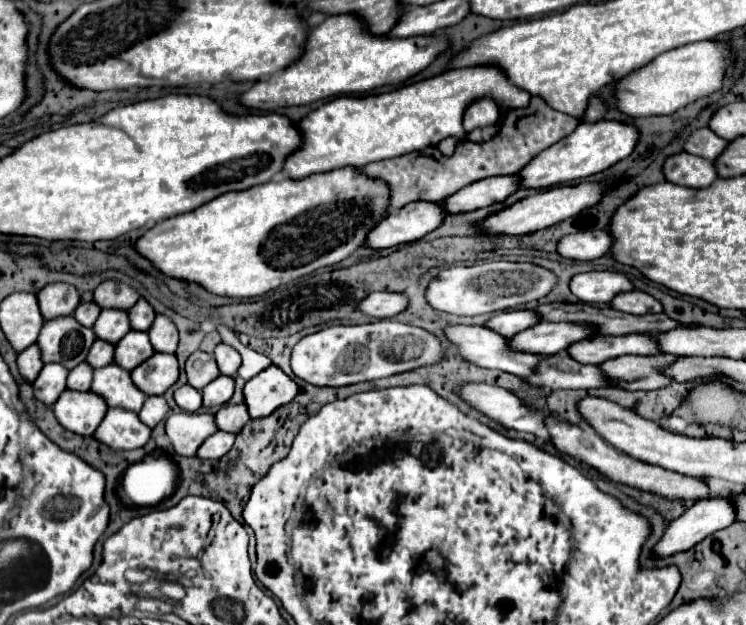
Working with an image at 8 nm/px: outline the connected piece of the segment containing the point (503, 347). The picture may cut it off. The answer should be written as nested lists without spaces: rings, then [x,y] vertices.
[[[446,326],[444,336],[446,336],[448,344],[460,354],[462,360],[466,360],[466,362],[470,362],[474,366],[480,366],[480,368],[494,368],[494,370],[510,372],[510,374],[520,376],[520,378],[534,376],[536,364],[540,362],[540,358],[544,358],[544,356],[532,356],[532,354],[514,352],[506,344],[504,336],[496,336],[496,332],[488,332],[488,328],[484,328],[484,326]]]

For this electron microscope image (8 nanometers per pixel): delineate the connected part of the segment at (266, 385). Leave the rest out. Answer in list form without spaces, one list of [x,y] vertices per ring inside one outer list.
[[[270,366],[244,386],[244,404],[248,408],[250,420],[270,416],[282,404],[288,404],[298,392],[298,386],[280,368]]]

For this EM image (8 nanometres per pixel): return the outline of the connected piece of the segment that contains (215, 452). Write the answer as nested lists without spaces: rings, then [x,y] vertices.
[[[216,432],[216,434],[212,434],[212,436],[208,436],[204,442],[202,442],[202,446],[198,448],[198,452],[196,452],[196,456],[198,458],[202,458],[202,460],[218,460],[218,458],[222,458],[224,454],[228,454],[228,450],[232,448],[232,444],[234,444],[234,434],[228,434],[228,432]]]

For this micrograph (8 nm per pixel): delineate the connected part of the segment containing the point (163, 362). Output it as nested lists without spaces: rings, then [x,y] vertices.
[[[154,354],[130,374],[132,382],[146,396],[162,396],[178,380],[178,360],[174,354]]]

